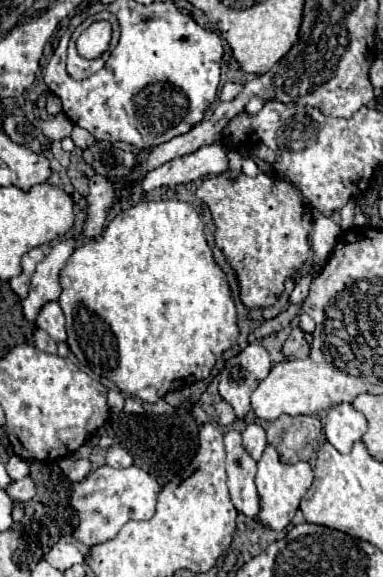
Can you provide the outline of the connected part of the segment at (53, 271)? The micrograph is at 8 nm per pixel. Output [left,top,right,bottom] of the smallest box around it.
[22,236,78,322]

